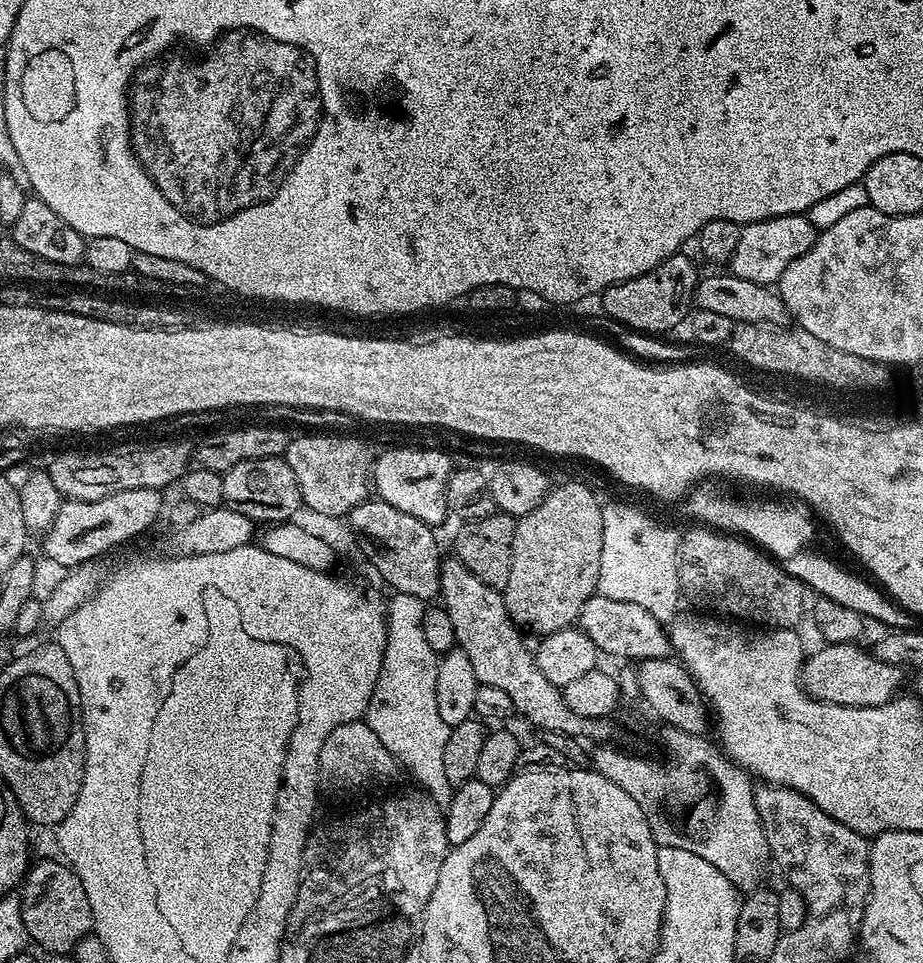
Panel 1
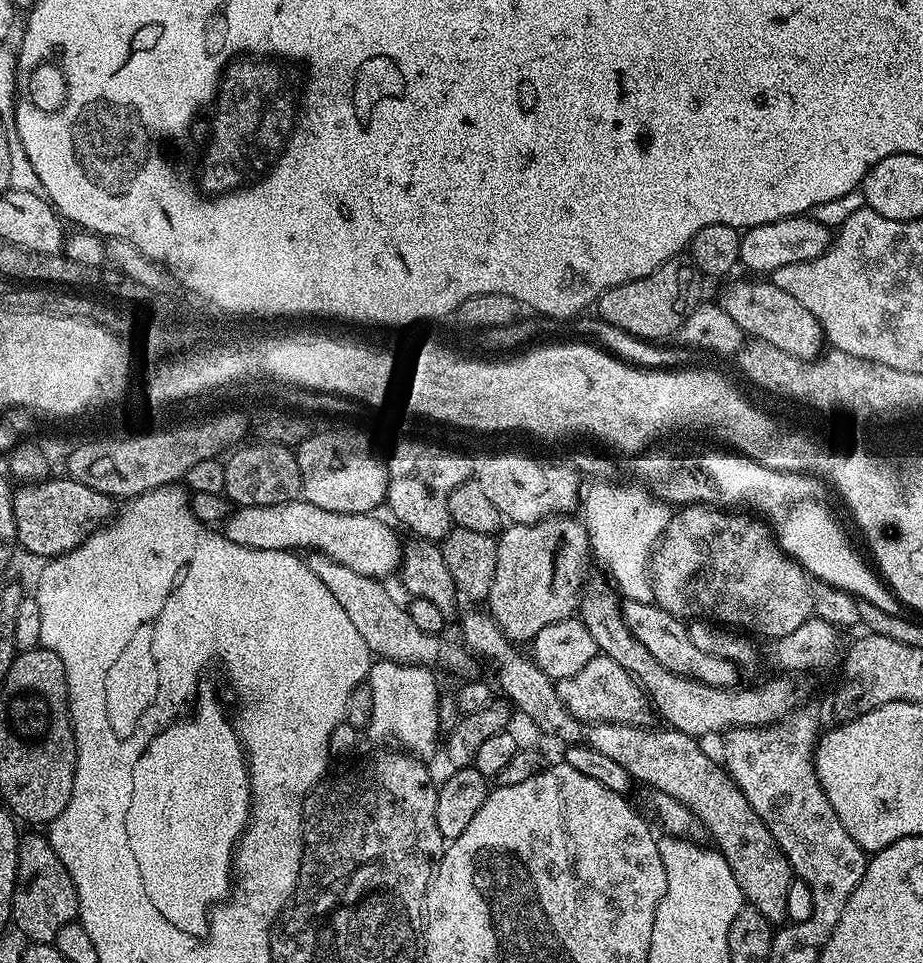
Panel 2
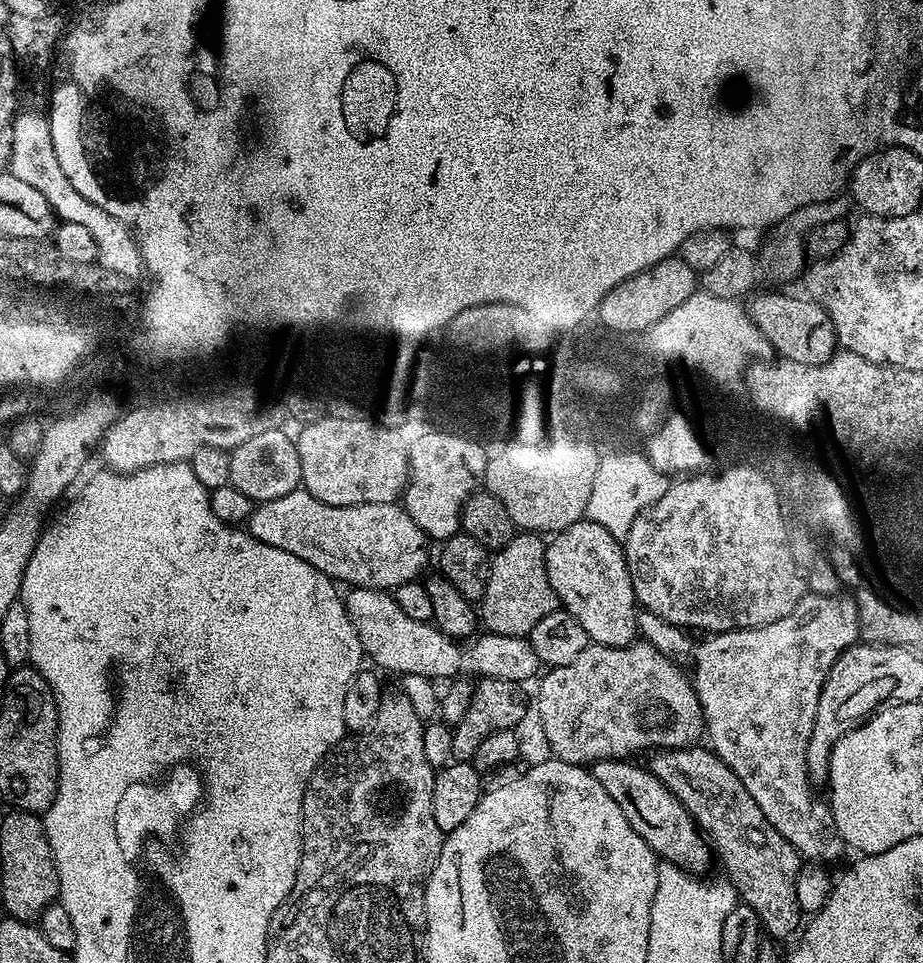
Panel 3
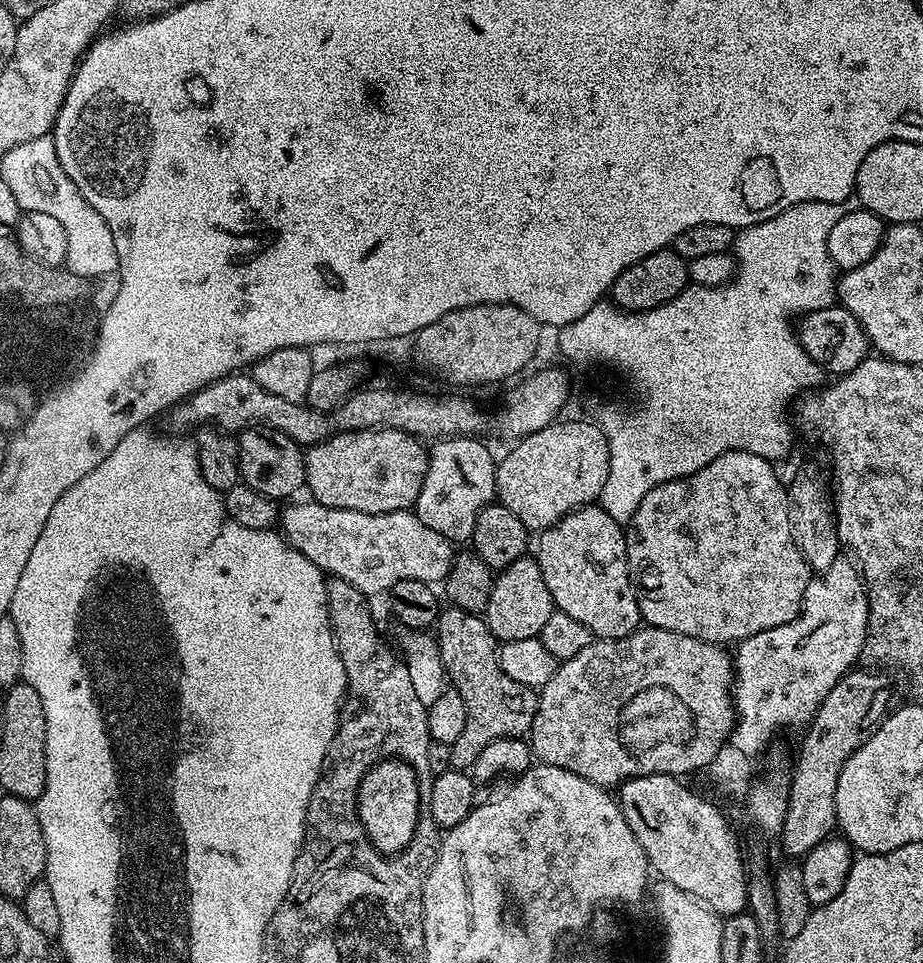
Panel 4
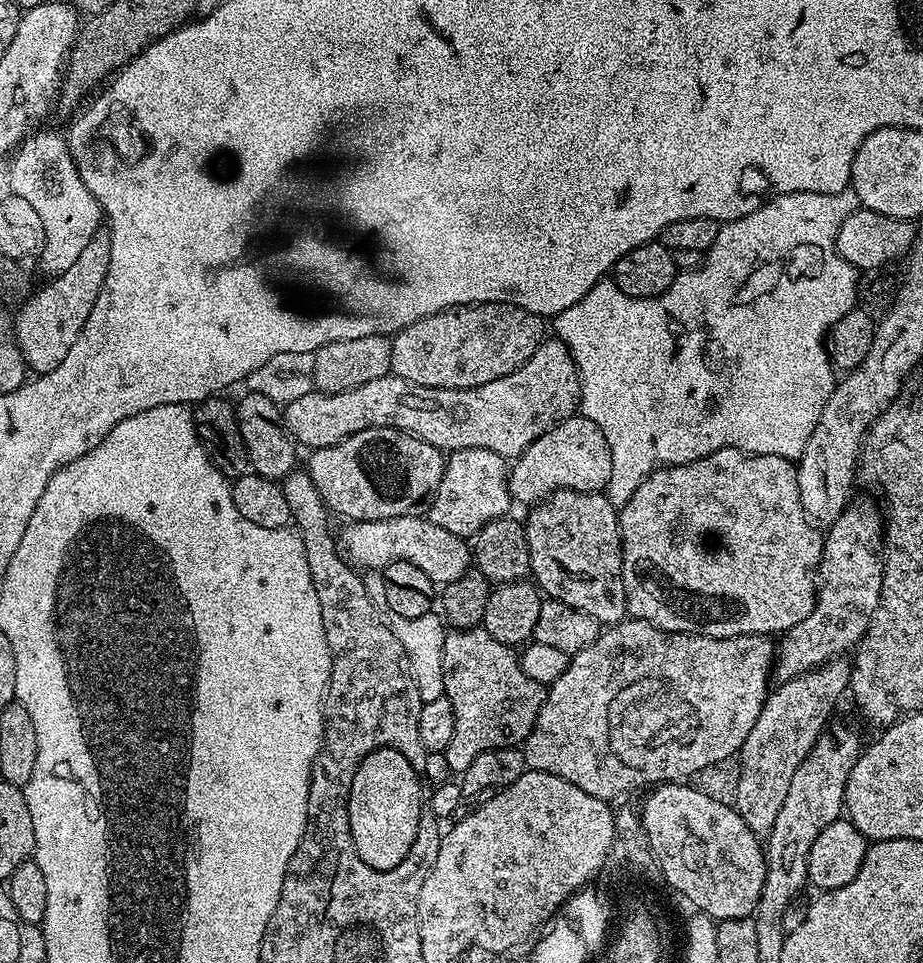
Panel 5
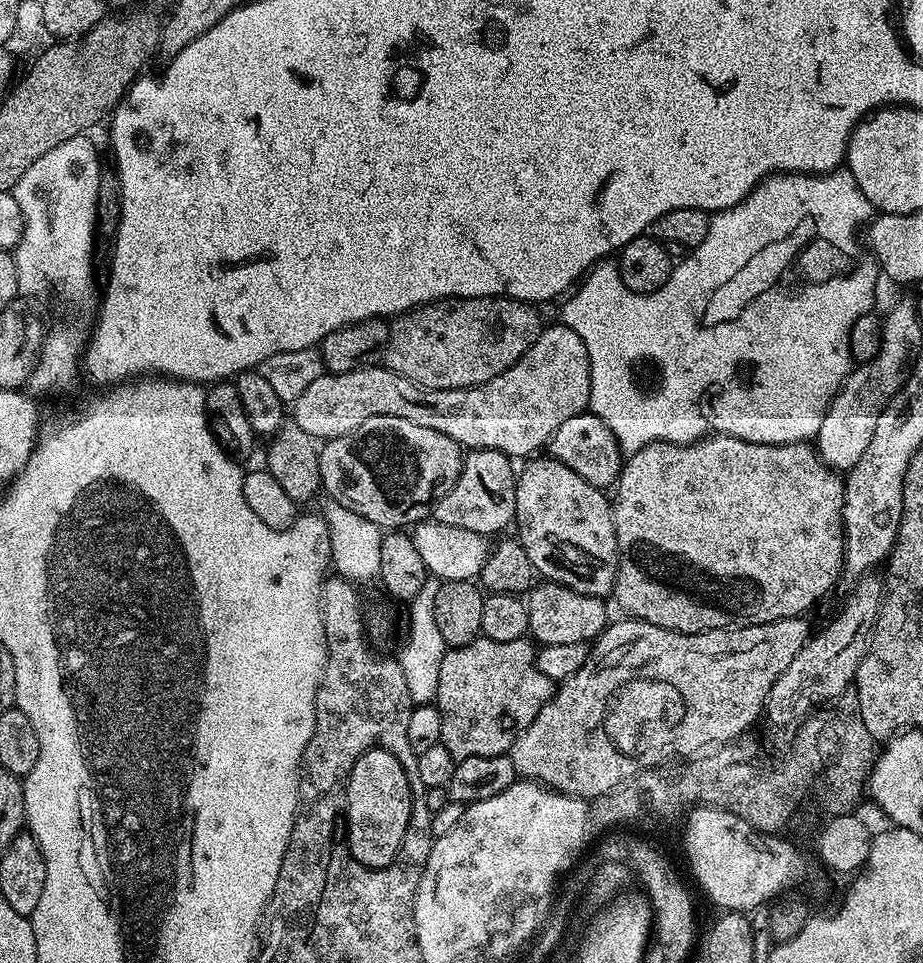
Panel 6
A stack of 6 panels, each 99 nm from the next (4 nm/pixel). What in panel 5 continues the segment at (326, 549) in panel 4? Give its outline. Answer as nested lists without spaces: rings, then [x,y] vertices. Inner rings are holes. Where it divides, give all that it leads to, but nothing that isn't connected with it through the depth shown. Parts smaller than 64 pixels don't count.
[[[423,515],[358,520],[343,526],[344,533],[339,533],[338,536],[339,547],[343,555],[361,569],[383,570],[395,560],[401,560],[410,566],[418,566],[418,570],[422,570],[422,574],[426,574],[426,578],[430,578],[438,586],[454,582],[470,570],[469,541],[463,536],[450,534],[450,530],[442,530],[442,526],[434,526]]]

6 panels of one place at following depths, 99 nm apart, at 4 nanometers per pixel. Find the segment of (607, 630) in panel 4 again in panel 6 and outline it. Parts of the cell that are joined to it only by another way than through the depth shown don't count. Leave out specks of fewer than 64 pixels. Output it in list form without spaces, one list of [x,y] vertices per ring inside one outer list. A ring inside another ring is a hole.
[[[532,458],[527,461],[528,464],[523,469],[519,469],[516,477],[516,518],[514,521],[515,535],[518,537],[519,544],[525,548],[526,557],[532,563],[533,569],[537,573],[540,572],[545,581],[549,584],[561,584],[570,590],[574,590],[578,594],[586,594],[587,596],[597,596],[599,598],[608,598],[613,595],[614,585],[616,582],[616,565],[618,557],[616,554],[616,531],[614,530],[614,518],[612,517],[612,506],[607,496],[601,489],[596,488],[590,482],[586,482],[578,474],[574,474],[574,470],[570,470],[568,466],[551,458],[545,460],[536,460],[540,458]]]

